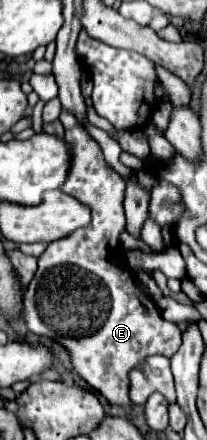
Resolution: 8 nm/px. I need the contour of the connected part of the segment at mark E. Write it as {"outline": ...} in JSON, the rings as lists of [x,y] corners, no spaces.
{"outline":[[[62,109],[60,121],[66,129],[66,141],[74,145],[74,169],[70,169],[70,177],[66,179],[66,185],[62,185],[64,193],[70,193],[78,201],[90,205],[92,209],[92,221],[86,229],[78,229],[78,233],[72,233],[70,237],[64,237],[62,241],[54,241],[46,247],[46,251],[38,257],[38,271],[24,291],[24,311],[22,321],[30,333],[46,335],[58,343],[62,343],[70,357],[74,369],[84,377],[84,381],[96,389],[100,395],[104,395],[112,405],[120,405],[122,409],[132,407],[130,401],[130,371],[142,365],[150,355],[162,355],[172,359],[172,355],[180,349],[182,337],[174,323],[162,319],[158,307],[142,289],[138,289],[134,281],[134,273],[130,267],[126,267],[116,255],[114,249],[118,245],[118,235],[124,231],[124,189],[126,183],[122,177],[106,163],[100,145],[90,137],[90,133],[78,123],[78,119]]]}

